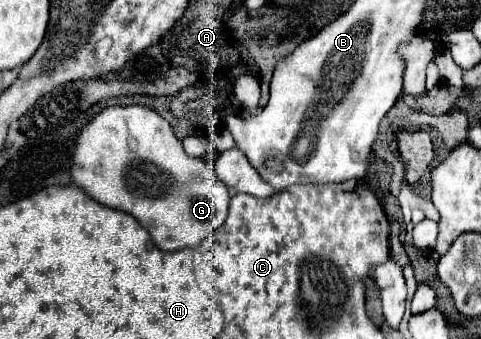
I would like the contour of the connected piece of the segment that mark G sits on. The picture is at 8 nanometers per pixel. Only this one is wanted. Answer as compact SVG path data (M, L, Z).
M131 104L105 108L81 130L73 152L71 184L81 188L99 204L123 210L137 218L163 252L199 246L227 218L229 194L219 176L215 176L215 168L211 168L203 158L187 156L169 122L147 106Z

